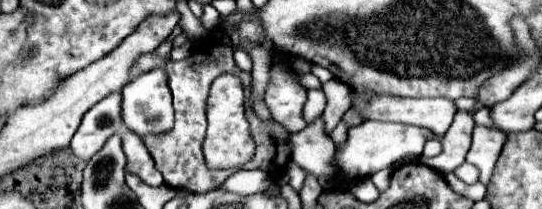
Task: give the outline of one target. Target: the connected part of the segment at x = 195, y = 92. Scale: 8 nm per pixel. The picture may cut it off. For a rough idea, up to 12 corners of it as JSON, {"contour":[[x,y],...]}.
{"contour":[[196,48],[166,60],[176,128],[146,136],[172,188],[208,192],[236,170],[204,162],[206,98],[214,78],[238,70],[234,50]]}

